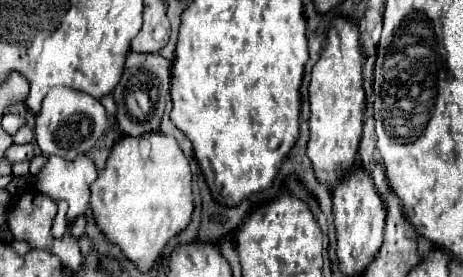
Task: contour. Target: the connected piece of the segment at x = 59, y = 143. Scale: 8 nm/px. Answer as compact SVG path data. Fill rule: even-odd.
M52 87L42 101L42 109L34 115L34 137L42 155L60 155L68 161L72 161L76 155L88 153L98 139L114 127L116 119L106 113L98 99L68 87Z

